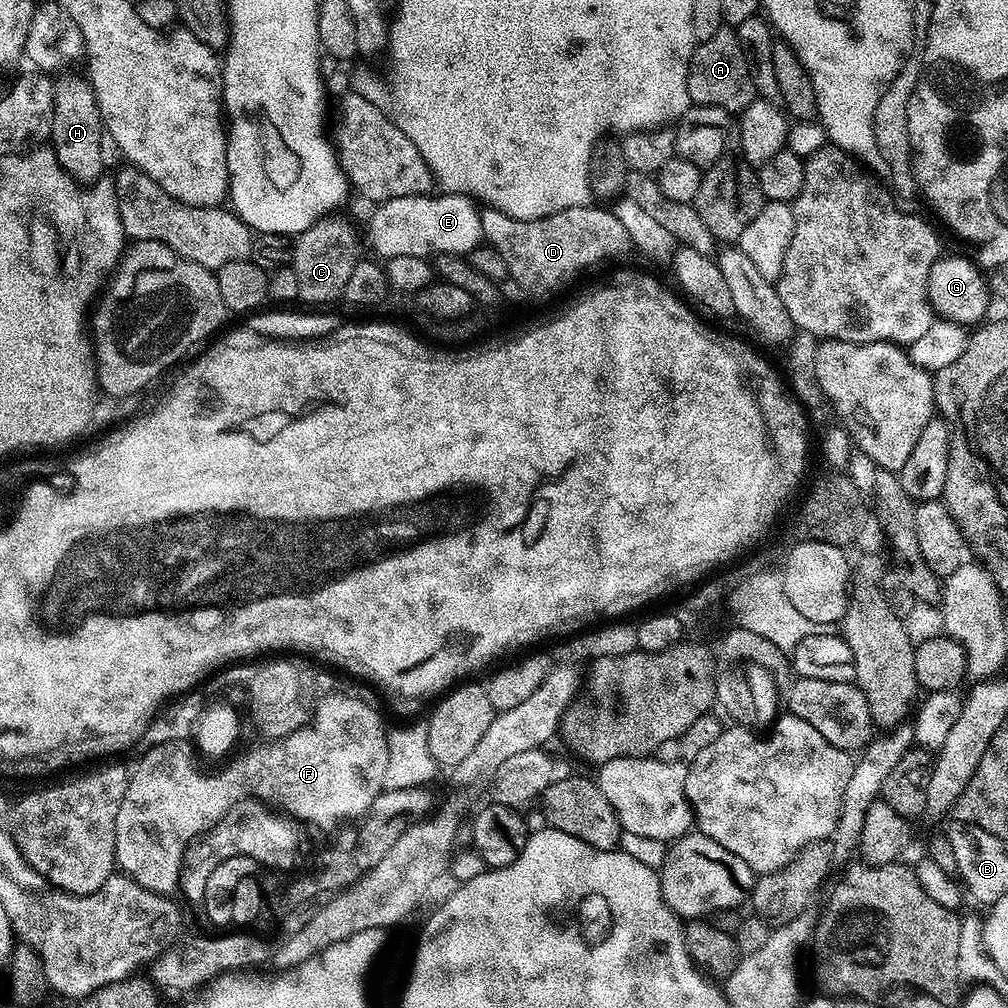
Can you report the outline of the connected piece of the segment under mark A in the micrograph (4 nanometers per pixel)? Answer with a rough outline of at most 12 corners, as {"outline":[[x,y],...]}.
{"outline":[[732,26],[699,41],[688,63],[693,105],[739,114],[758,99]]}

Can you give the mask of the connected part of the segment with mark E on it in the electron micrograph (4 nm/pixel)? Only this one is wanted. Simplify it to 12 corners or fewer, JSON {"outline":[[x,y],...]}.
{"outline":[[464,194],[383,201],[368,220],[380,258],[459,256],[484,240]]}

